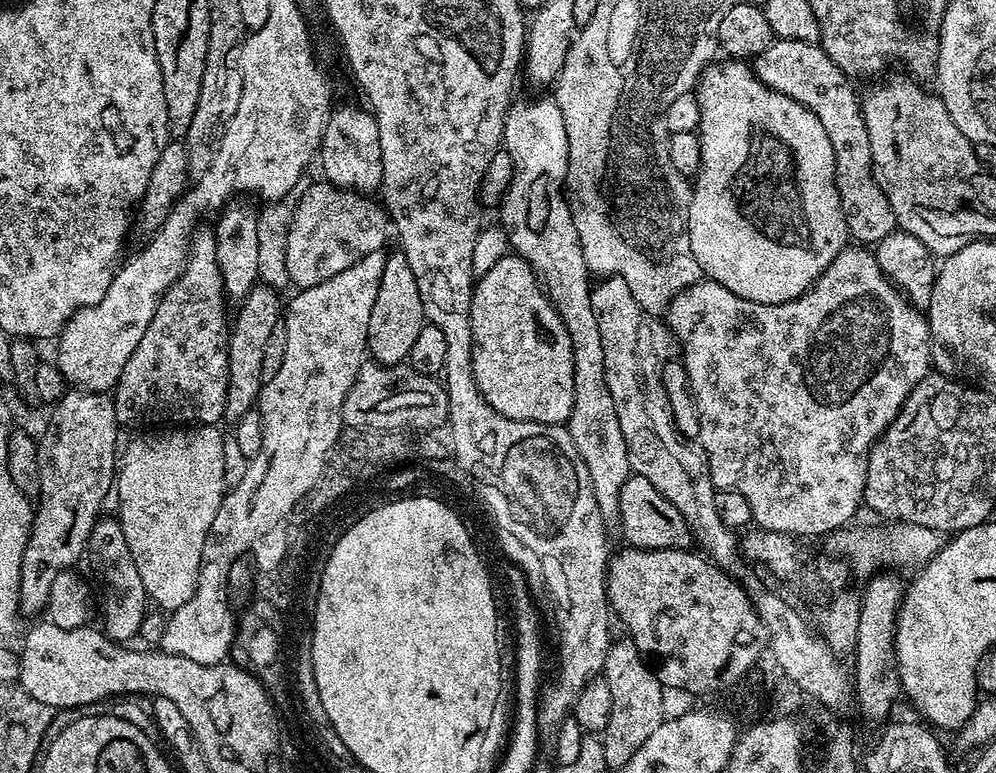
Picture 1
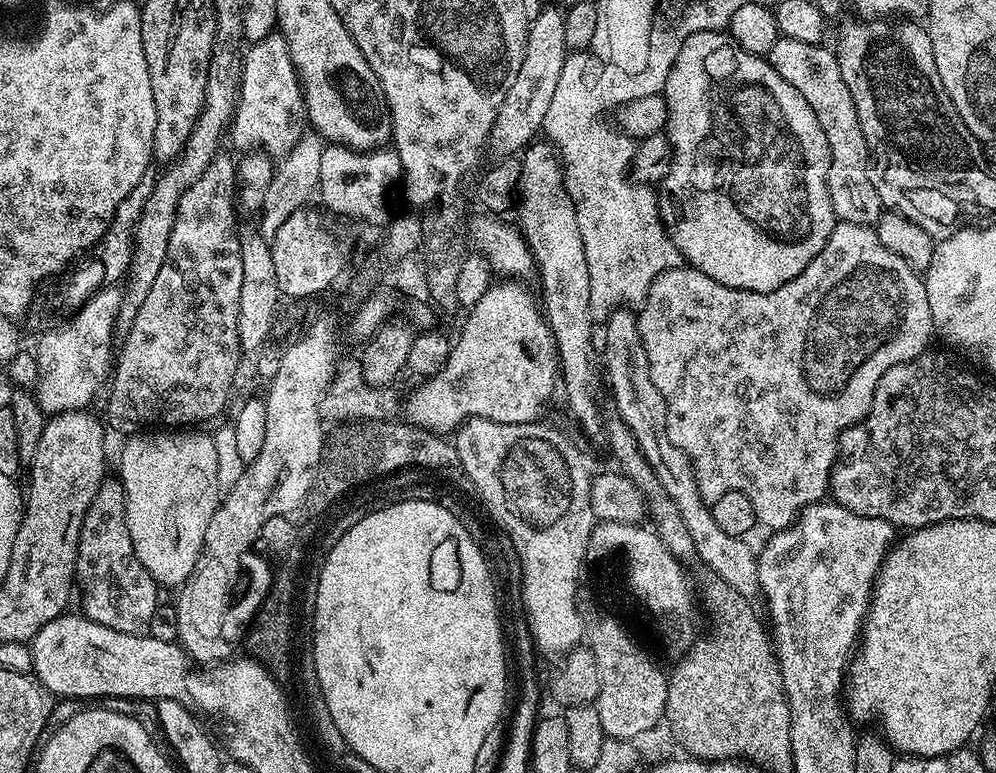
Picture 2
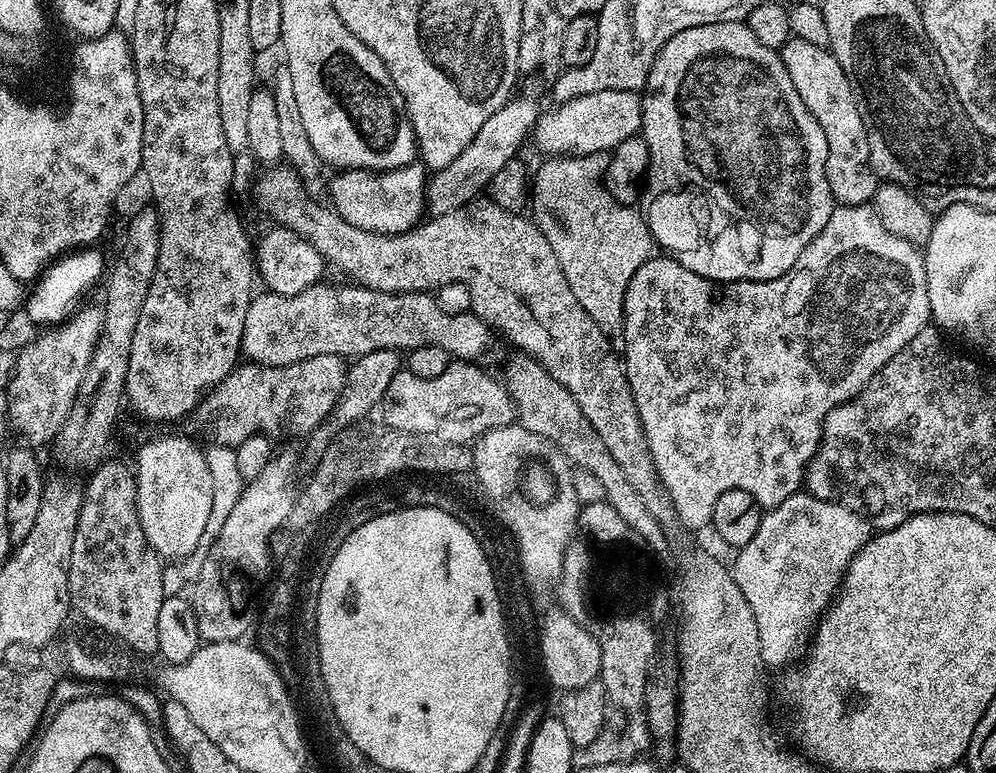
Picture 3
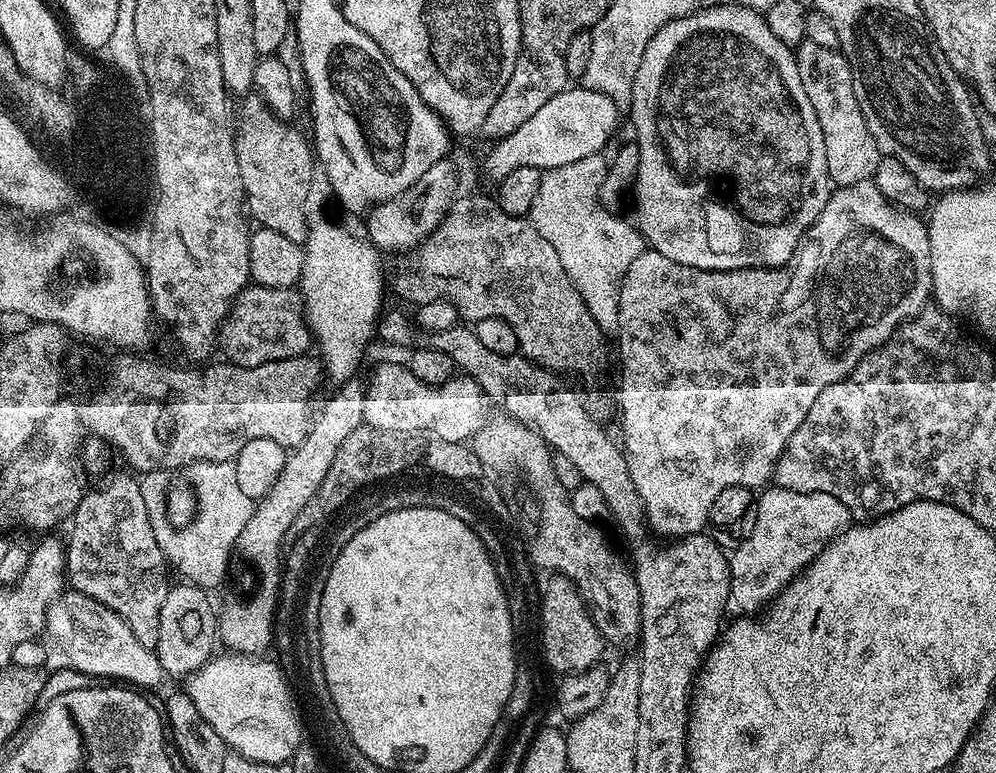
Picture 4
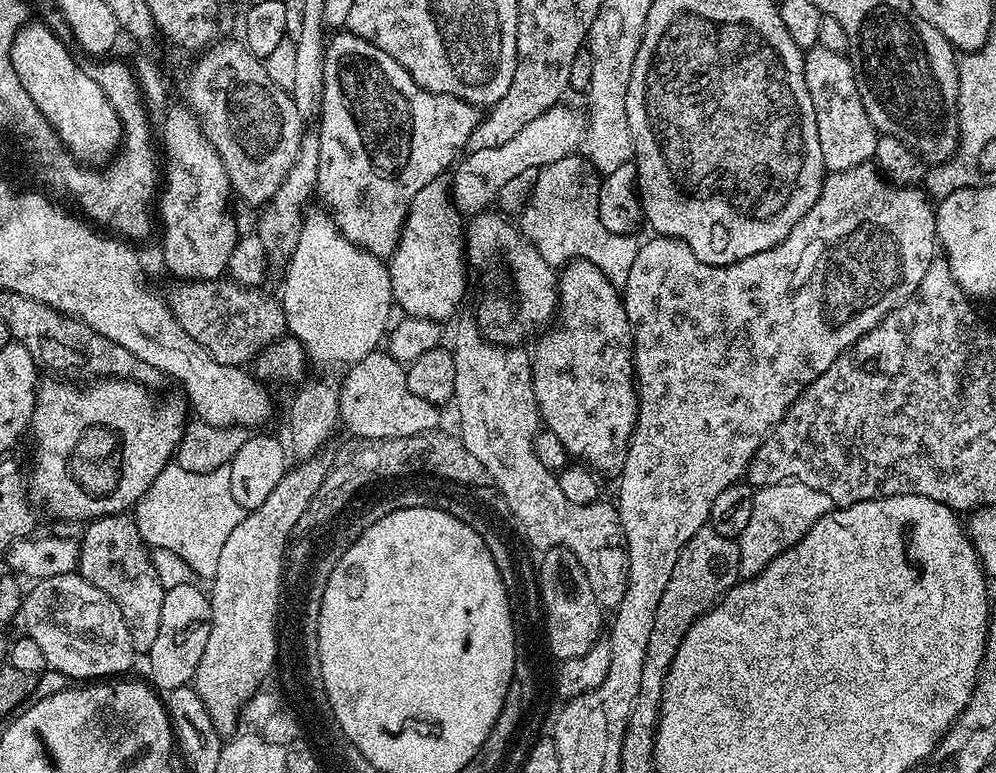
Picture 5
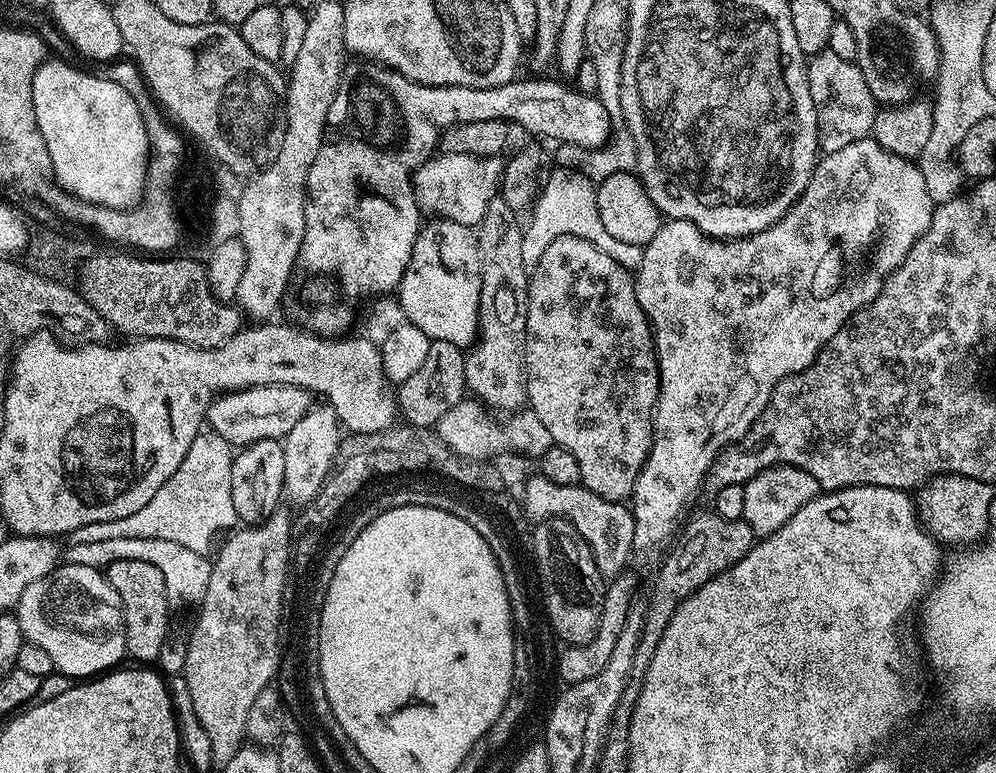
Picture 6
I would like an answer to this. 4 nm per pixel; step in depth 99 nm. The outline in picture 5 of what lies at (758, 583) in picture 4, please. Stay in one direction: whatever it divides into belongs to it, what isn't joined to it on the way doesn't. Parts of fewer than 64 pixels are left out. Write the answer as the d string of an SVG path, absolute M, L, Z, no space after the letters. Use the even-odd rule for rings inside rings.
M784 480L780 484L756 488L752 493L748 521L738 532L741 577L757 576L775 556L797 544L808 533L810 526L831 512L833 507L832 499L822 494L822 490L814 490L814 486L806 486L797 480Z

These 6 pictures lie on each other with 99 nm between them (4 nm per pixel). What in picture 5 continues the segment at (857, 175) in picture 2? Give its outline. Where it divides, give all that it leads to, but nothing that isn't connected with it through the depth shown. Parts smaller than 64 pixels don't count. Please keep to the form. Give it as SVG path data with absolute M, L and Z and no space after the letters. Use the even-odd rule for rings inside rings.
M817 44L804 52L804 77L810 102L814 102L814 118L818 122L818 146L822 146L822 162L828 172L850 170L871 161L876 154L878 133L862 106L854 66L845 54L826 50Z

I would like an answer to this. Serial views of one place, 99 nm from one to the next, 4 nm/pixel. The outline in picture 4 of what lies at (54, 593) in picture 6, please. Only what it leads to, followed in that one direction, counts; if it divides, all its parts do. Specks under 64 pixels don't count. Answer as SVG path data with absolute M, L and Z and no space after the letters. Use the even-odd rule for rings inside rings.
M65 590L48 607L46 632L56 639L65 658L88 676L117 676L120 679L117 681L127 682L140 690L156 688L160 683L165 683L166 677L155 651L142 646L142 642L130 634L130 628L122 622L122 618L118 618L118 614L80 592Z

